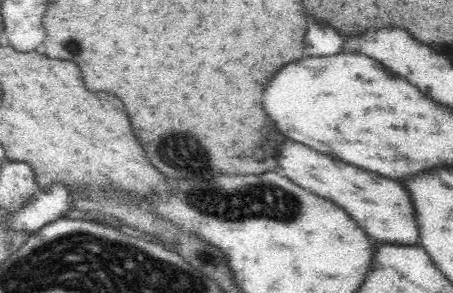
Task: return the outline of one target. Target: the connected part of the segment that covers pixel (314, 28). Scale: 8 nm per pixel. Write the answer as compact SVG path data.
M310 20L304 42L306 56L332 56L343 53L344 40L340 34L328 24Z

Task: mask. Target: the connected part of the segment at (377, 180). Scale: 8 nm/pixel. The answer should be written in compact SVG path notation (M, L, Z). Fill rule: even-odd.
M286 142L278 152L278 166L284 176L290 178L304 190L314 192L320 198L326 198L348 214L368 236L388 242L391 245L418 245L418 228L414 222L414 208L410 204L408 192L398 184L374 172L358 170L352 164L342 164L314 152L312 148L296 142Z

